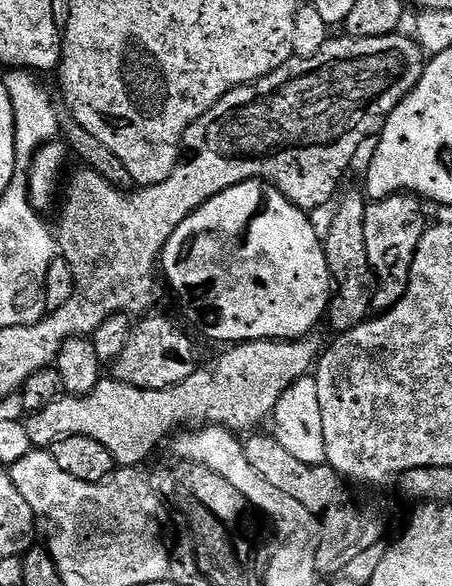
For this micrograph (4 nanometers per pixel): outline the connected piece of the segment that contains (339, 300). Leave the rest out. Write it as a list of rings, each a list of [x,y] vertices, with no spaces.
[[[345,192],[337,201],[332,228],[324,241],[332,281],[328,324],[330,320],[338,334],[345,334],[366,323],[374,303],[374,271],[368,262],[368,246],[364,246],[364,214],[368,200],[358,192]]]

